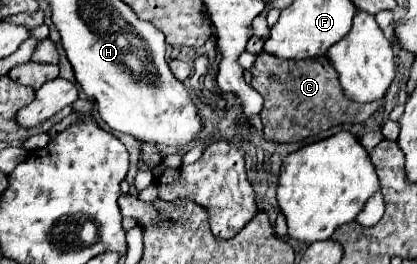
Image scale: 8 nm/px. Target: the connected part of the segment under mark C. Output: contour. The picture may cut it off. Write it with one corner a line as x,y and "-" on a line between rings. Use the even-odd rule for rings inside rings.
261,52
251,68
251,76
251,86
265,102
259,118
263,122
265,140
271,142
299,142
309,136
317,136
321,130
329,130
331,126
365,122
383,104
381,100
371,104
349,102
341,90
335,68
325,56
309,60
279,60

